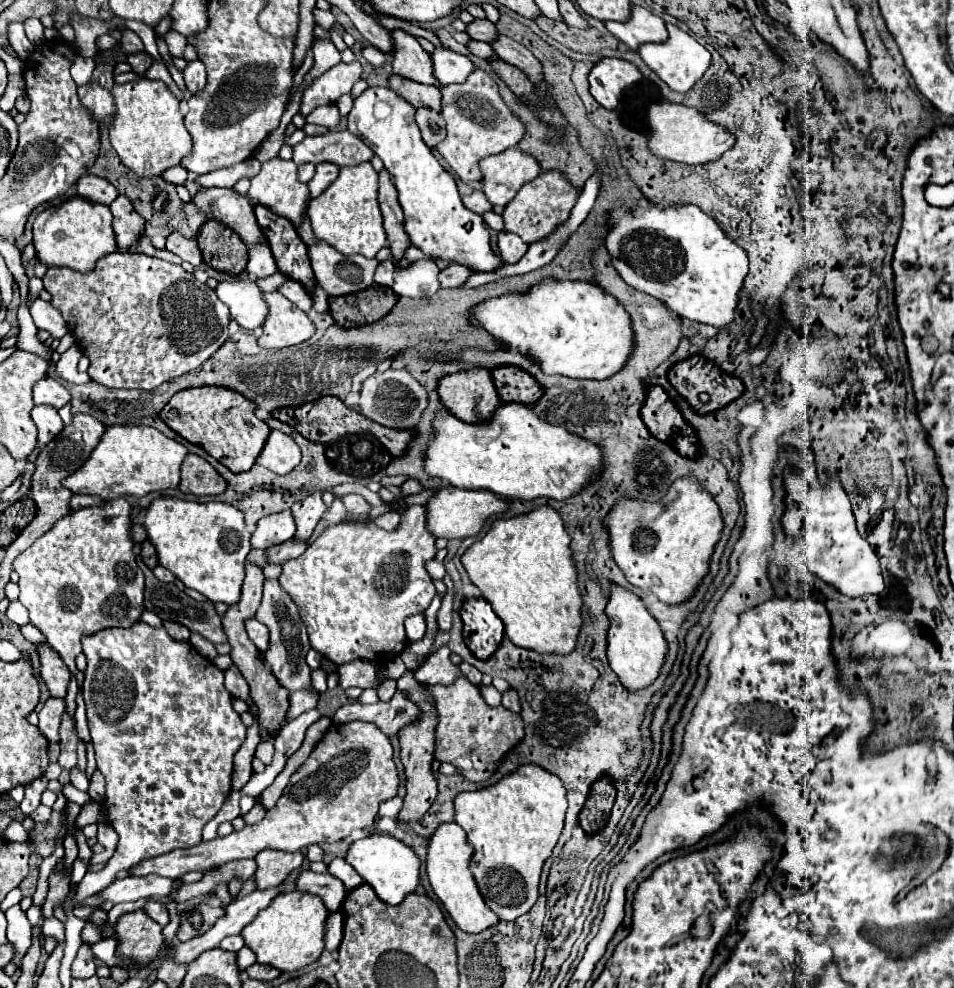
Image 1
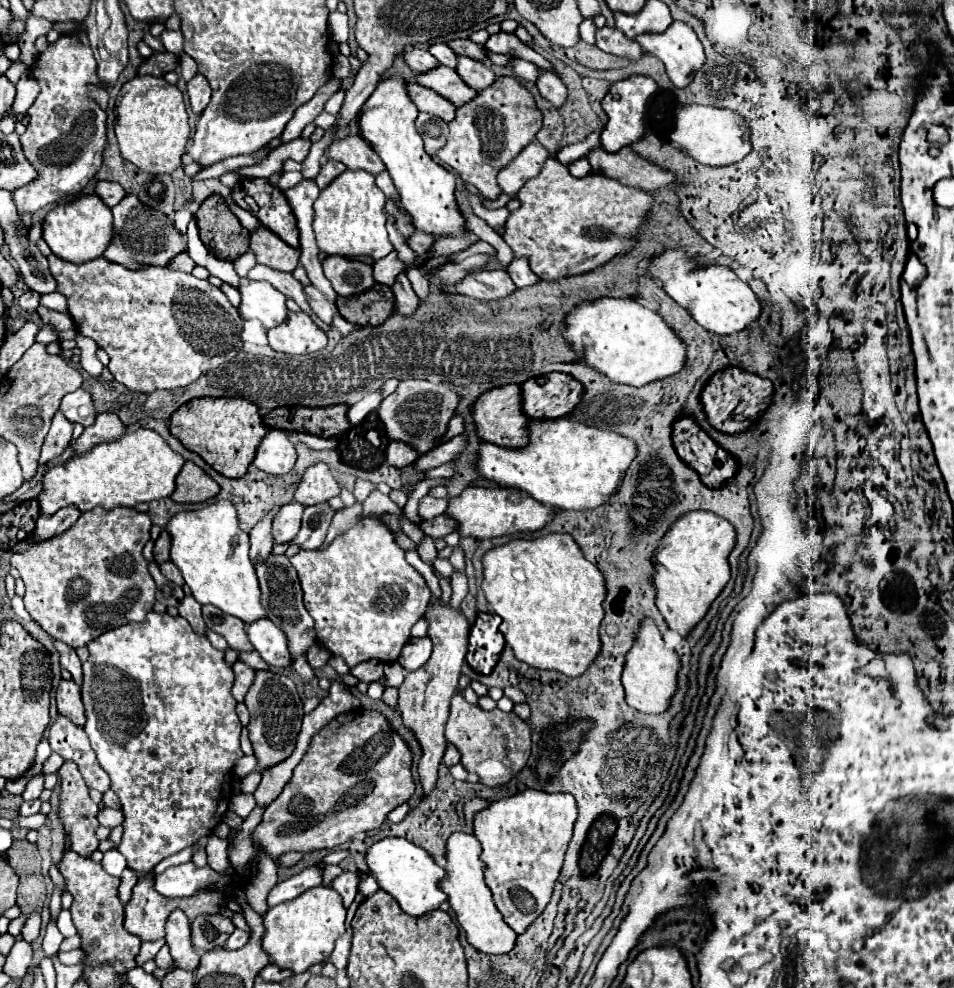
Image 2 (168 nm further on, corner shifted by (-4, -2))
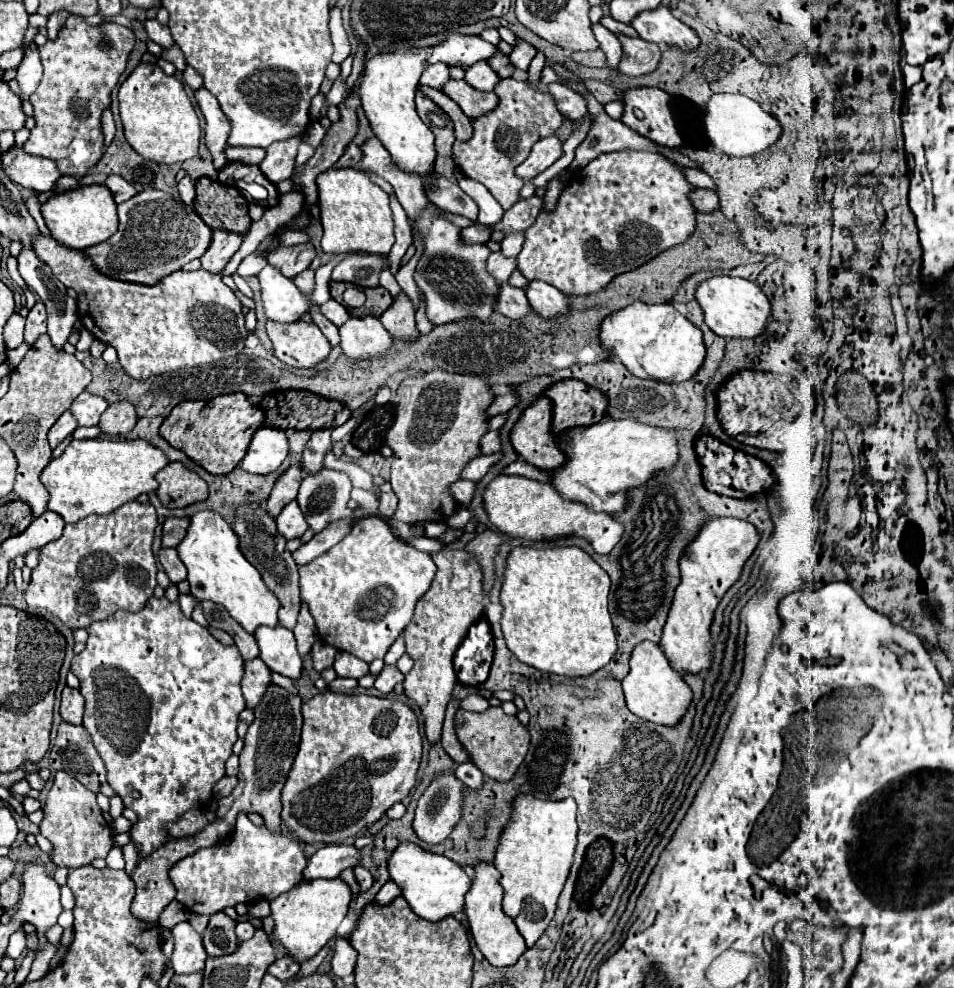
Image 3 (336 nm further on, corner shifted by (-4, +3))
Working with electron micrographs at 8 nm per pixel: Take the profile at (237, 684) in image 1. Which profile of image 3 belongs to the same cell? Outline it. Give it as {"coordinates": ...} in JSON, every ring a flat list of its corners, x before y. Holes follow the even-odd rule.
{"coordinates":[[252,659,244,663,244,677,242,677,242,693,246,699,246,707,254,709,262,699,268,683,270,683,270,669,264,665,262,659]]}

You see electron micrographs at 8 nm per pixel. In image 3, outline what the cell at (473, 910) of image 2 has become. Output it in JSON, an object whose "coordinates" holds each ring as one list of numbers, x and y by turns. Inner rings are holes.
{"coordinates":[[476,863,474,865,474,877,472,887,466,893,464,901,464,915,470,925,470,933,476,941,476,947,482,951,482,955,496,967,506,967,518,961,518,957,524,953,526,943,524,937,518,933,514,921,502,913,502,895,504,891,498,885,498,871,492,863]]}

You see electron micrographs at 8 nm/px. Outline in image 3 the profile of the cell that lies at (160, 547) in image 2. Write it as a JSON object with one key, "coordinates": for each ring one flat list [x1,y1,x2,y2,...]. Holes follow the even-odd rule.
{"coordinates":[[188,517,166,519,162,525,162,547,176,547,184,539,186,527,188,527]]}

